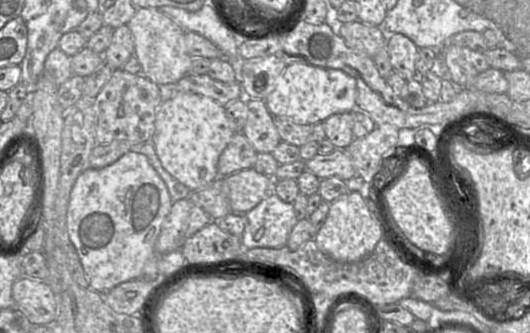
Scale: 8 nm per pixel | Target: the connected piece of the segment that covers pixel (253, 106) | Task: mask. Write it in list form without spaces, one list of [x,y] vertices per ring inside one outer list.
[[[246,98],[247,116],[242,133],[259,153],[272,153],[282,141],[264,100]]]

